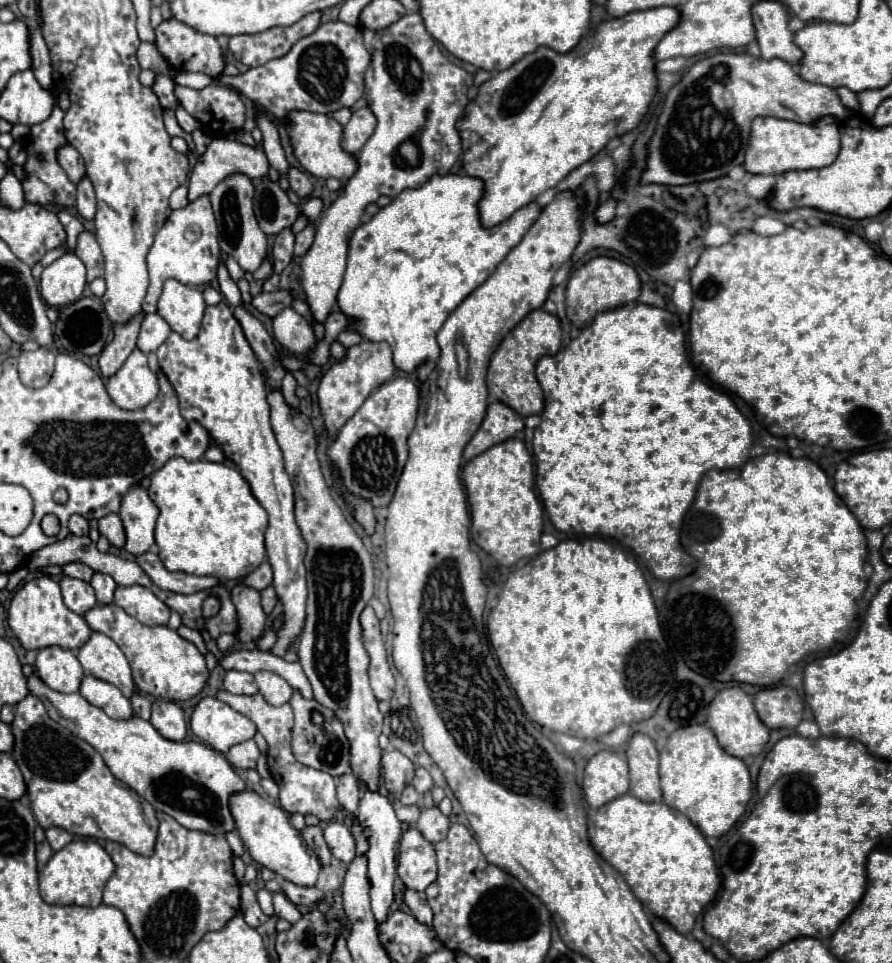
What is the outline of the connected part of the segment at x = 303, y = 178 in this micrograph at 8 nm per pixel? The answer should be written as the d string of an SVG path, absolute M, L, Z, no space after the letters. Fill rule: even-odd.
M290 166L286 178L288 178L288 182L290 182L290 188L292 188L300 198L306 198L306 196L312 194L312 182L310 182L310 178L308 178L306 172Z

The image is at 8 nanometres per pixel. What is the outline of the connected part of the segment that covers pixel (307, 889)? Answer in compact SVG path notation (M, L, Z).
M288 880L282 882L282 892L296 906L300 906L300 904L312 906L312 904L316 904L316 902L320 902L324 898L324 894L318 888L314 888L314 886L296 886L296 884L288 882Z

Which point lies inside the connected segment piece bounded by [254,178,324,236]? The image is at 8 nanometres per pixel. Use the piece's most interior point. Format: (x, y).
(274, 210)

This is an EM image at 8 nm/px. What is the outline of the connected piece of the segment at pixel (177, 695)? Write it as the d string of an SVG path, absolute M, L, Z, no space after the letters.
M116 604L94 606L84 614L84 618L94 632L106 634L120 646L130 662L132 676L140 692L172 702L186 702L204 688L208 680L206 660L198 648L192 642L180 638L176 630L170 630L168 626L144 626Z

